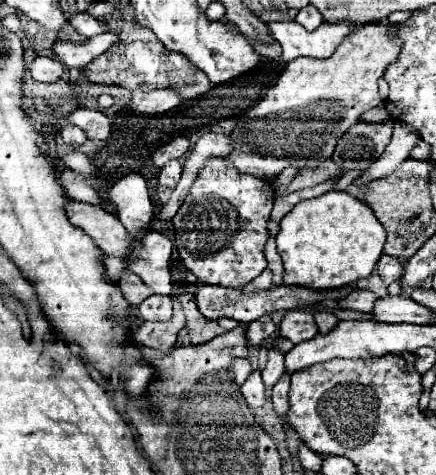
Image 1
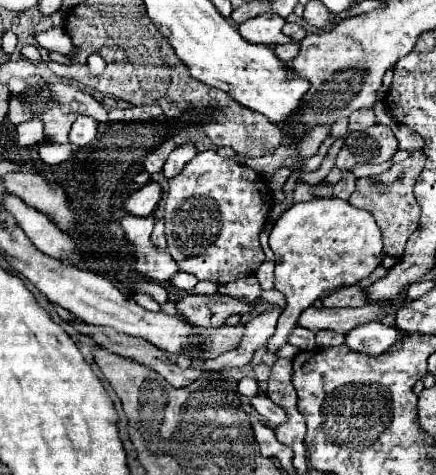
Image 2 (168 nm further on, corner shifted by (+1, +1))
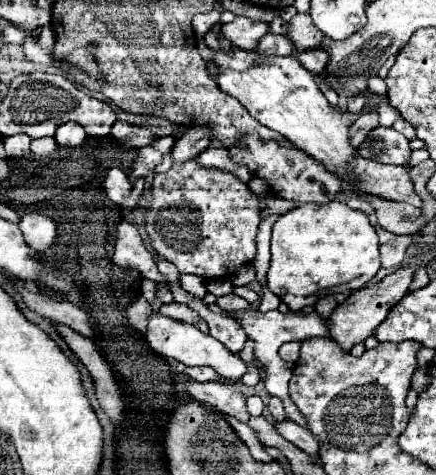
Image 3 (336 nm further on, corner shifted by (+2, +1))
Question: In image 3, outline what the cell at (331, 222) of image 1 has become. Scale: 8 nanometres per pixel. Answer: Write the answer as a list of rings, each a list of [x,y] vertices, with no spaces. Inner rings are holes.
[[[330,202],[330,204],[304,204],[292,208],[282,214],[272,228],[272,260],[268,270],[266,286],[290,308],[290,312],[300,312],[306,306],[314,306],[318,302],[318,294],[330,292],[350,292],[366,286],[370,278],[380,268],[380,252],[378,252],[378,236],[372,224],[368,222],[364,212],[352,210],[346,202]]]

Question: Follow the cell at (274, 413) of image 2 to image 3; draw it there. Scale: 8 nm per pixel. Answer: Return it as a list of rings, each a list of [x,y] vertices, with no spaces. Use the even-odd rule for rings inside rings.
[[[288,418],[280,420],[280,422],[274,422],[274,428],[278,430],[280,436],[284,436],[288,442],[298,446],[300,450],[304,450],[312,458],[318,456],[318,440],[314,440],[314,436],[310,434],[308,428],[302,428],[302,426],[298,426],[296,422],[292,422]]]

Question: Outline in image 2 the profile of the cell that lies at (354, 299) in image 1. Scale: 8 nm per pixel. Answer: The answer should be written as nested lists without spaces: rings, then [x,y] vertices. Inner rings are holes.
[[[347,286],[347,288],[339,288],[335,290],[333,294],[325,296],[323,298],[323,306],[349,306],[349,308],[355,308],[355,306],[363,306],[365,304],[365,292],[359,288],[359,286]]]

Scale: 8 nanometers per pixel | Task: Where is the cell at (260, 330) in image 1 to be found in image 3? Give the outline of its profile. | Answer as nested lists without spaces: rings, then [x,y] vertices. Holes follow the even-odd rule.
[[[190,366],[184,370],[192,380],[198,382],[210,382],[210,380],[220,380],[220,376],[214,372],[214,368],[206,368],[206,366]]]

